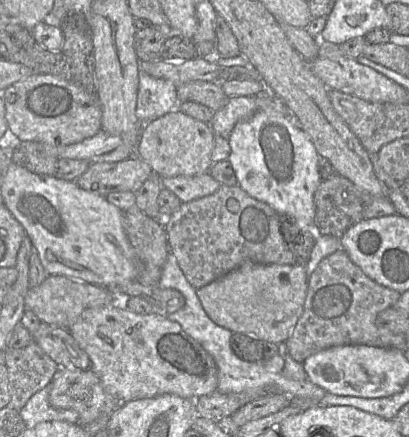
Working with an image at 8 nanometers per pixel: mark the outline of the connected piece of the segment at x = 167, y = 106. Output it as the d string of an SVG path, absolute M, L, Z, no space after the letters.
M139 60L139 90L136 115L143 123L151 122L165 114L178 110L180 101L176 85L169 80L154 78L142 69Z

